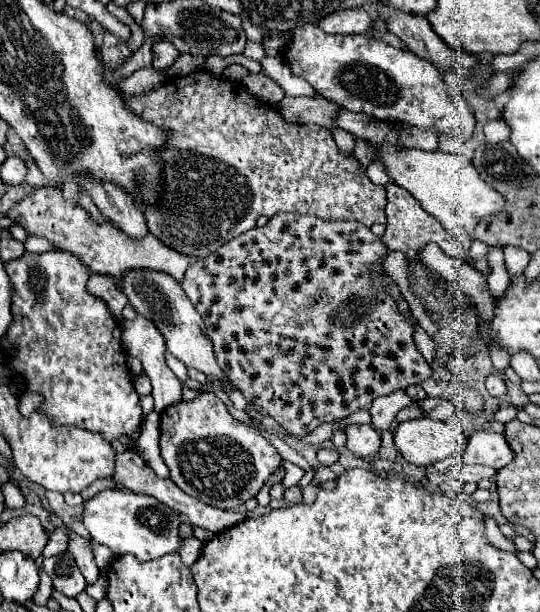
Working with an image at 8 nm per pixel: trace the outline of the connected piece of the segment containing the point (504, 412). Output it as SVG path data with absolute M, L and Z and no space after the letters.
M501 406L499 410L497 410L497 414L495 414L495 420L499 420L499 422L511 422L515 416L517 416L517 412L519 412L519 406Z

